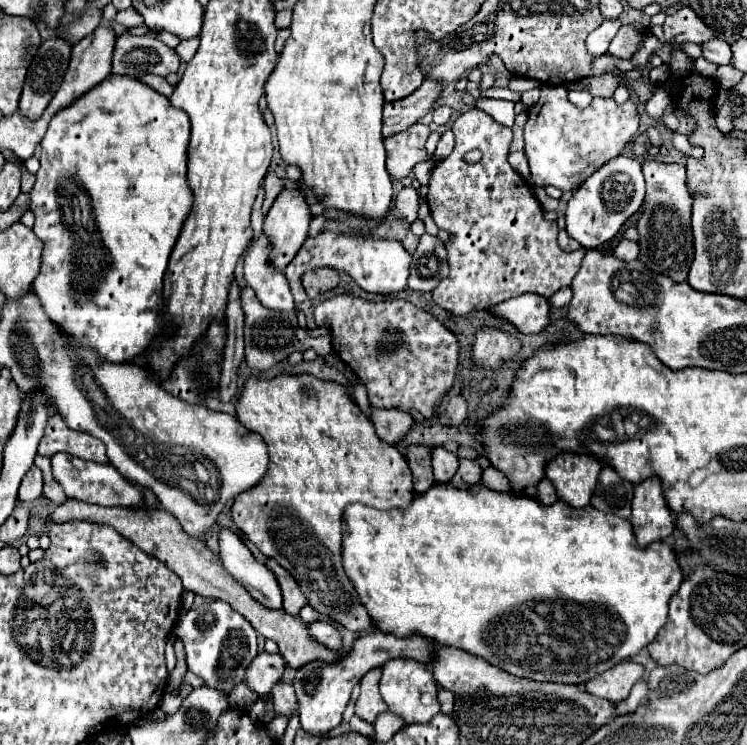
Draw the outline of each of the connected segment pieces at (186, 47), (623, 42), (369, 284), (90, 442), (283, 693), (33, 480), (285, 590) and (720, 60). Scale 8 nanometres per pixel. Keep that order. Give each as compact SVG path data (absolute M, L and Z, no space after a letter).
M199 37L189 39L189 41L181 41L181 43L175 47L175 51L177 51L177 55L181 57L181 61L185 61L185 63L187 63L187 61L195 55L197 45L199 45Z
M625 25L625 27L621 27L619 33L613 37L613 41L611 41L611 45L609 45L609 51L611 51L613 55L617 55L617 57L629 59L629 57L635 53L639 41L641 41L641 33L643 33L643 29L635 27L635 25Z
M319 233L313 239L305 239L303 247L291 261L291 265L285 267L285 275L291 283L291 291L295 297L295 303L301 305L307 295L305 289L301 289L299 277L301 273L315 269L315 267L335 267L347 271L359 287L371 293L379 295L391 295L399 293L407 287L409 281L409 271L411 271L411 255L399 245L399 241L389 241L389 239L359 239L351 235L337 235L337 233Z
M53 413L49 417L45 435L39 443L39 455L51 457L53 453L59 453L59 451L65 451L69 455L75 455L87 461L97 461L103 465L109 463L105 445L97 437L87 435L85 431L75 431L67 427L65 419L59 413Z
M277 683L273 687L271 695L273 695L273 705L275 705L277 717L287 717L287 721L291 721L295 709L299 707L299 701L297 701L293 687L287 683Z
M33 465L29 473L23 477L21 487L19 487L19 501L21 503L31 503L43 493L43 477L41 471Z
M267 559L265 565L275 573L277 581L279 581L279 587L281 587L281 593L283 593L283 609L285 609L287 613L291 613L291 615L297 615L299 609L307 603L307 601L305 601L305 595L303 595L301 589L299 589L299 585L295 583L295 579L293 579L289 573L285 573L285 569L281 569L281 567L277 565L277 561Z
M713 39L713 41L707 41L703 45L703 57L711 63L717 63L717 65L731 65L731 45L721 41L721 39Z

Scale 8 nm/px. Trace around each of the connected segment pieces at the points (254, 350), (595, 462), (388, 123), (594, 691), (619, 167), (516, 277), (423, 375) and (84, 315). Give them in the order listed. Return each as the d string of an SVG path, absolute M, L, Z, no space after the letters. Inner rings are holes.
M245 287L241 291L243 301L243 313L245 313L245 363L251 369L267 371L273 365L281 363L285 357L289 357L293 351L303 353L309 345L309 335L299 327L297 317L293 313L273 313L271 309L265 309L251 287Z
M559 453L545 465L545 477L555 485L559 499L573 507L589 505L601 461L589 455Z
M425 81L415 93L399 101L383 105L383 137L389 137L417 123L437 101L439 87L435 81Z
M625 661L601 675L597 675L593 681L589 681L585 685L585 691L589 691L591 695L597 695L601 699L607 699L607 701L623 701L631 687L643 679L643 673L645 673L645 667L639 665L639 663L633 663L633 661Z
M619 155L619 157L611 159L611 161L607 161L569 199L567 213L565 213L569 237L579 241L583 247L591 247L591 249L607 243L609 239L613 239L617 235L621 225L641 207L643 197L645 197L645 181L643 181L643 173L641 173L641 163L635 157L627 157L627 155ZM611 193L619 193L619 207L609 207L607 205L605 199L611 197ZM575 195L577 195L577 199L581 197L583 225L575 225L577 223Z
M473 107L473 109L465 111L465 113L453 123L453 133L455 133L455 147L453 147L451 155L447 155L445 159L441 159L441 161L435 165L435 169L433 169L433 173L431 173L431 179L429 179L429 193L427 193L427 205L429 205L429 209L431 209L431 215L433 215L435 223L437 223L437 227L439 227L439 229L445 229L445 231L449 231L449 233L453 233L453 239L451 239L449 243L445 243L447 253L449 253L449 267L451 267L451 271L449 271L449 277L447 277L445 281L441 281L441 283L437 285L437 289L433 289L433 301L435 301L439 307L443 307L445 311L453 313L453 315L467 315L467 313L477 311L477 309L493 307L493 305L497 305L497 303L501 303L501 301L507 301L507 299L511 299L511 297L515 297L515 295L521 295L521 293L539 293L539 295L543 295L543 297L551 297L557 289L569 287L571 281L573 281L573 277L577 275L577 271L579 271L579 267L581 267L581 259L583 259L585 251L581 249L581 251L575 251L575 253L567 253L567 251L563 251L563 249L557 245L557 233L559 233L557 223L555 223L555 221L545 221L545 219L543 219L543 209L541 209L541 205L539 205L539 201L537 201L533 189L527 187L525 179L509 165L507 155L509 155L509 145L511 145L511 139L513 139L511 127L505 127L505 125L497 123L491 115L487 115L487 113L483 113L481 109ZM475 149L481 151L481 159L475 161L475 163L467 163L467 161L465 161L465 153L475 151Z
M351 293L333 295L331 299L325 299L315 307L315 323L327 325L333 353L337 353L367 387L367 397L373 407L401 409L405 413L417 409L425 419L431 419L435 415L437 401L453 387L459 359L459 341L455 333L441 325L427 311L417 309L405 299L365 301Z
M107 77L105 83L97 85L87 97L81 97L71 105L71 109L63 109L55 113L49 123L49 129L41 141L41 167L37 171L37 181L31 189L31 211L35 213L33 233L43 241L41 267L39 275L33 281L33 293L37 295L45 315L61 329L69 339L91 349L101 361L109 363L127 363L133 357L147 351L153 337L161 327L161 303L163 303L163 275L167 271L169 253L179 237L185 215L189 215L189 205L193 203L193 193L187 181L187 147L189 147L189 117L179 109L173 109L167 97L159 95L151 87L143 85L135 77Z

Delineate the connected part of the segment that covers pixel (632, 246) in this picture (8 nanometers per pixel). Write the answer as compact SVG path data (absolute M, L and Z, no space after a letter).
M621 239L613 251L613 257L621 259L621 261L633 261L633 259L637 259L637 253L639 253L639 245L635 241Z

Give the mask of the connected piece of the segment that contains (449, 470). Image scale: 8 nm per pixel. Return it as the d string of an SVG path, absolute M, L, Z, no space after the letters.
M435 447L433 455L431 455L431 467L433 467L435 481L437 483L447 483L459 467L459 459L453 453L445 451L443 447Z

